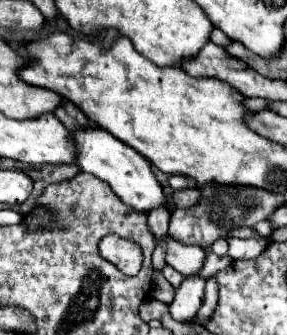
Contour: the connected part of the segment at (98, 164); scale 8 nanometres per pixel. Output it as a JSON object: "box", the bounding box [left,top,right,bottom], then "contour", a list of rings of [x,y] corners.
{"box":[71,128,167,214],"contour":[[[101,128],[71,132],[71,136],[77,146],[77,166],[83,172],[89,172],[89,174],[97,176],[99,180],[107,182],[113,188],[113,192],[123,200],[123,204],[127,204],[135,212],[143,212],[143,214],[147,214],[155,208],[167,208],[165,192],[163,192],[161,184],[157,182],[157,178],[151,170],[151,164],[145,156],[141,156],[137,150],[123,144],[121,140],[117,140],[107,130],[101,130]]]}

